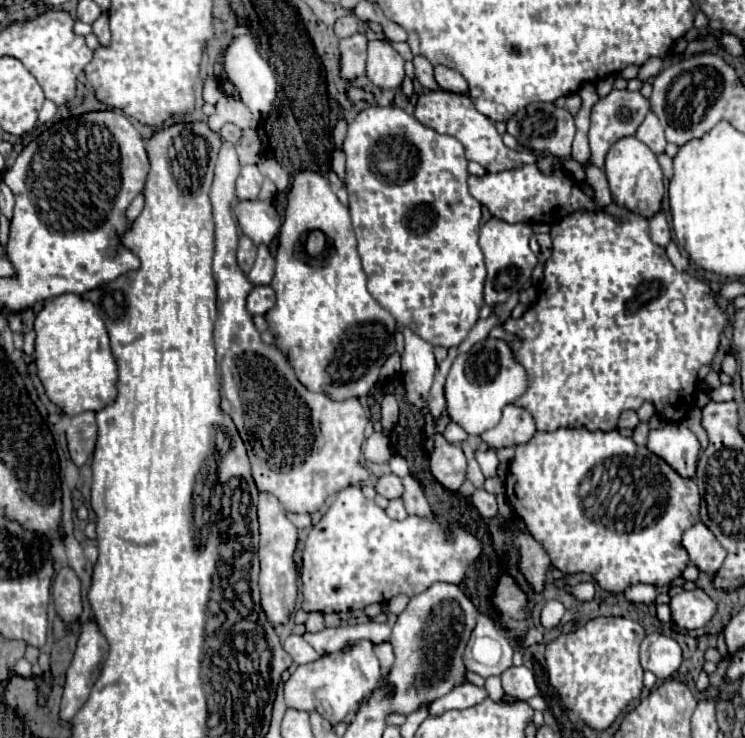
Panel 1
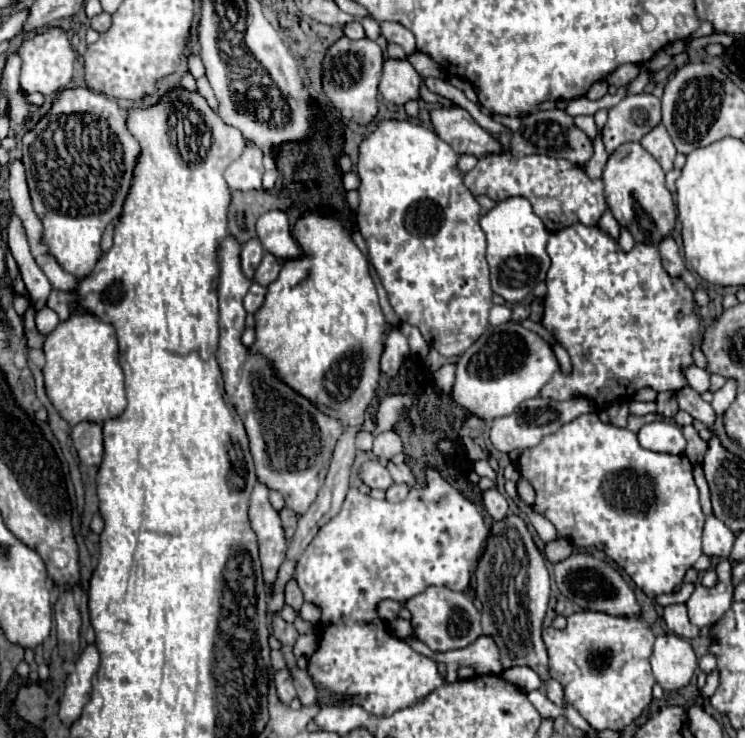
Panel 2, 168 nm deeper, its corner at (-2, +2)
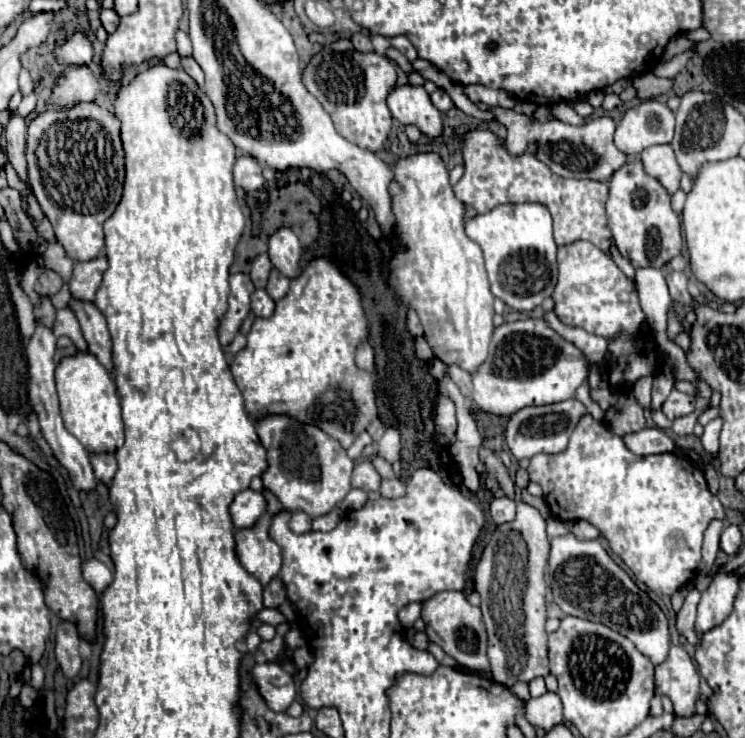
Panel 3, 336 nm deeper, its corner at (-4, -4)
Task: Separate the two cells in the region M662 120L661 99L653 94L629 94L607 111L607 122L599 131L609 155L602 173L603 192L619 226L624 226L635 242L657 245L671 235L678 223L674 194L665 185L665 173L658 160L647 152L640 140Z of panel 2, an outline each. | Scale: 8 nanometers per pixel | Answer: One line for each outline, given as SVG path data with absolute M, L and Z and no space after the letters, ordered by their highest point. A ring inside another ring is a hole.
M629 94L607 111L607 122L599 131L606 153L625 142L637 142L662 120L661 99L653 94Z
M640 141L625 142L609 154L602 173L603 192L619 226L624 226L635 242L657 245L671 235L678 223L674 194L665 185L665 173L658 160L642 147Z

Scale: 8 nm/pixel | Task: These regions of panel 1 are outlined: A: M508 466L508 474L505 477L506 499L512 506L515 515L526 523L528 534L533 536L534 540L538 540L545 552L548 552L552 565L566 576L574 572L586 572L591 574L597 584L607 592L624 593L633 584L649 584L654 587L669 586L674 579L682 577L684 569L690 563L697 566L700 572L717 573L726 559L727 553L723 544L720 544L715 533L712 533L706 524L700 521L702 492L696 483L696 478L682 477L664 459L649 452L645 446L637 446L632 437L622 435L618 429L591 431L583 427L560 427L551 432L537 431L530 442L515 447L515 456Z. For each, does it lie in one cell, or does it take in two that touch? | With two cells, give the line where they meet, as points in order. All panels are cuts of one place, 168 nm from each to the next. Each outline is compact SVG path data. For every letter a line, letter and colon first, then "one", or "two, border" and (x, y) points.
A: two, border (699, 521), (691, 525), (681, 537), (681, 543), (687, 551), (691, 562)

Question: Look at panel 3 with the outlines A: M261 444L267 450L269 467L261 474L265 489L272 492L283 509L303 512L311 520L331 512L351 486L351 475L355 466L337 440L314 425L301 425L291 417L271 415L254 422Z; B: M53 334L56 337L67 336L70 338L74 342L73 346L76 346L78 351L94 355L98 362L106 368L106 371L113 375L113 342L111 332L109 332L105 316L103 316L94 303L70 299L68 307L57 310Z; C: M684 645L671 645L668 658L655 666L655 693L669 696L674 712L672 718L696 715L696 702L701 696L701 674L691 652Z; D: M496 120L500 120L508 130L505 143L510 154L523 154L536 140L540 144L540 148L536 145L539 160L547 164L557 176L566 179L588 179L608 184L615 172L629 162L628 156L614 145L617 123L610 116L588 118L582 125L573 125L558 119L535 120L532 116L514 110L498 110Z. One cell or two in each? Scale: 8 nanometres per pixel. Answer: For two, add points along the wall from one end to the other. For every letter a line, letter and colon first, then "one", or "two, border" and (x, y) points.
A: one
B: two, border (69, 306), (76, 316), (89, 352)
C: one
D: one

